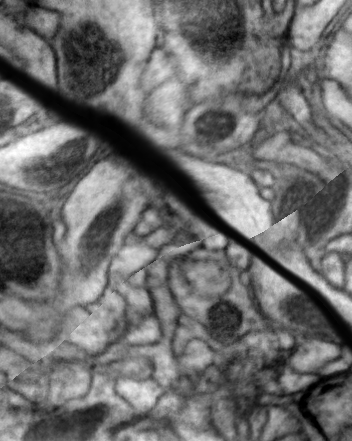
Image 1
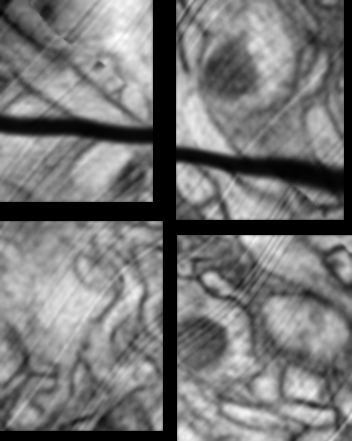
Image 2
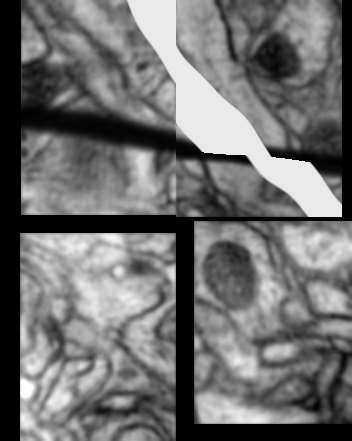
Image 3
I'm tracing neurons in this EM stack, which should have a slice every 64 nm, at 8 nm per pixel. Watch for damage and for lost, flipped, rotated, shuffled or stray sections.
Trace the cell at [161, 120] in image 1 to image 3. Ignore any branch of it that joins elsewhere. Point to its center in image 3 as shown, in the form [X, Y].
[240, 33]

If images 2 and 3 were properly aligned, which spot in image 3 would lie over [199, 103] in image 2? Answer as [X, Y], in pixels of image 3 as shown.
[246, 85]

